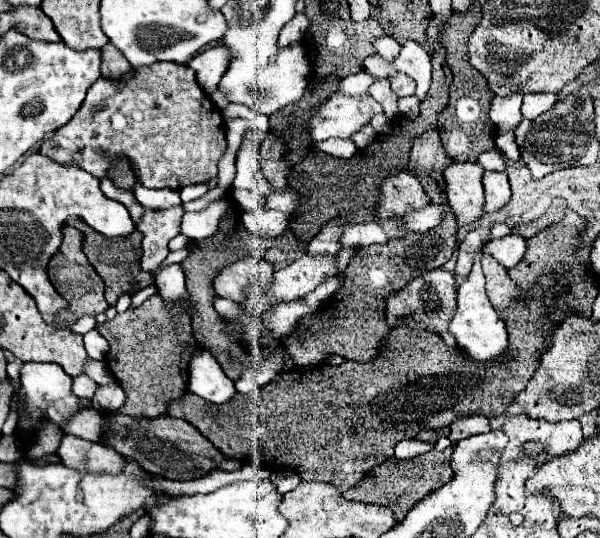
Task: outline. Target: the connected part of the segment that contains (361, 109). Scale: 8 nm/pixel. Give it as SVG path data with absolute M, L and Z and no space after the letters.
M368 92L362 94L362 96L342 96L342 94L334 94L334 96L318 110L318 114L314 114L314 118L312 118L312 122L310 122L310 138L312 138L314 144L320 142L320 140L328 140L328 138L350 138L354 132L358 132L358 130L360 130L364 124L368 124L368 122L370 122L377 134L389 135L392 132L392 127L389 124L390 120L386 118L384 114L378 114L380 110L382 110L380 104L378 104Z

